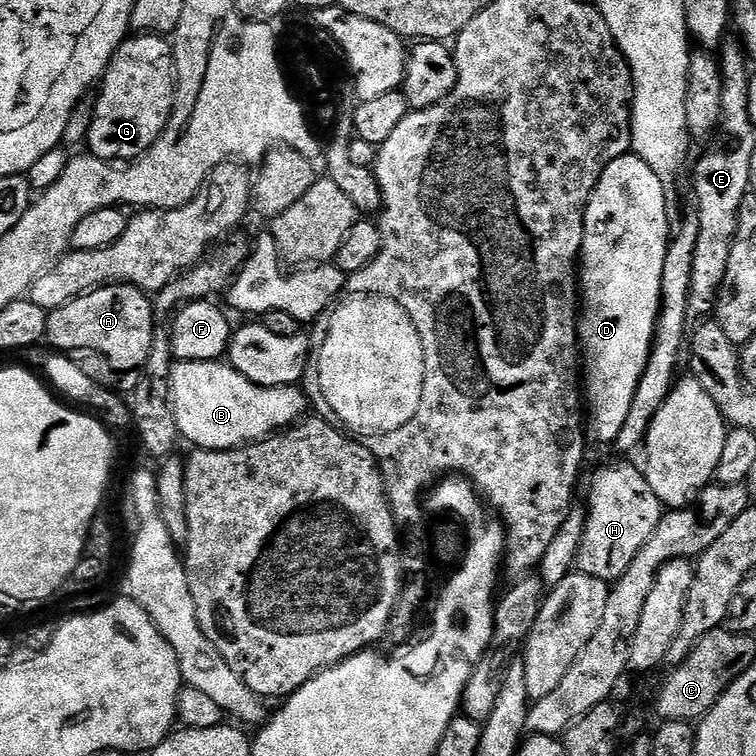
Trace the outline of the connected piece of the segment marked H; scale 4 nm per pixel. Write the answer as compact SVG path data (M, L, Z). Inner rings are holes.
M608 464L592 476L592 489L588 492L588 521L582 546L578 546L576 568L598 578L615 582L626 574L638 550L646 546L650 534L664 516L665 509L650 490L650 482L643 471L632 464Z

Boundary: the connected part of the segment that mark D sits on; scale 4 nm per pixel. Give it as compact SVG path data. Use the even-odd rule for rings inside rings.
M634 154L619 156L606 166L602 178L598 178L598 186L594 194L588 199L588 205L584 211L584 237L580 247L580 259L578 261L578 296L582 301L582 307L578 312L578 339L582 349L582 392L586 397L586 436L589 441L597 440L600 444L611 445L621 432L630 414L630 402L634 402L634 390L638 390L638 382L642 378L642 370L646 370L648 355L652 349L652 336L656 332L656 319L660 313L660 291L662 290L662 262L666 262L666 250L670 239L670 227L668 228L668 196L664 193L665 181L660 179L642 158Z

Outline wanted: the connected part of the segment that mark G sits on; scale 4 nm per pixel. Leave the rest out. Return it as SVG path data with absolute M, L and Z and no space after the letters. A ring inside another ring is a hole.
M160 34L129 35L118 46L116 53L112 55L112 60L98 85L94 126L90 126L90 134L86 141L87 151L100 160L109 162L135 162L139 160L152 149L154 142L158 142L158 138L166 130L175 105L176 60L172 56L171 43Z

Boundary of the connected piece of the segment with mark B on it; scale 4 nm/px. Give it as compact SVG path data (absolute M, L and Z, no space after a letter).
M181 360L173 363L170 377L172 394L172 413L176 419L176 430L196 448L205 448L211 452L231 452L234 448L264 440L275 432L283 432L305 419L310 403L299 387L267 388L250 382L238 374L232 365L220 360Z

